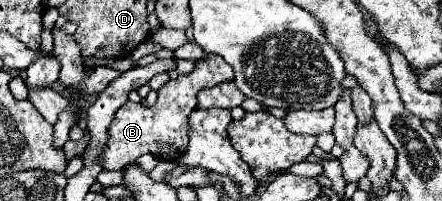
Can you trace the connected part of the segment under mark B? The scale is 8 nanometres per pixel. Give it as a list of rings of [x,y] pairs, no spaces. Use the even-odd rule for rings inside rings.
[[[206,53],[194,63],[194,69],[188,75],[178,75],[178,79],[168,81],[158,91],[156,105],[144,107],[141,102],[126,101],[116,111],[116,117],[110,125],[110,139],[104,149],[104,169],[118,171],[144,153],[152,153],[162,159],[176,159],[188,147],[188,115],[196,109],[196,93],[232,77],[234,73],[230,65],[220,55]]]

